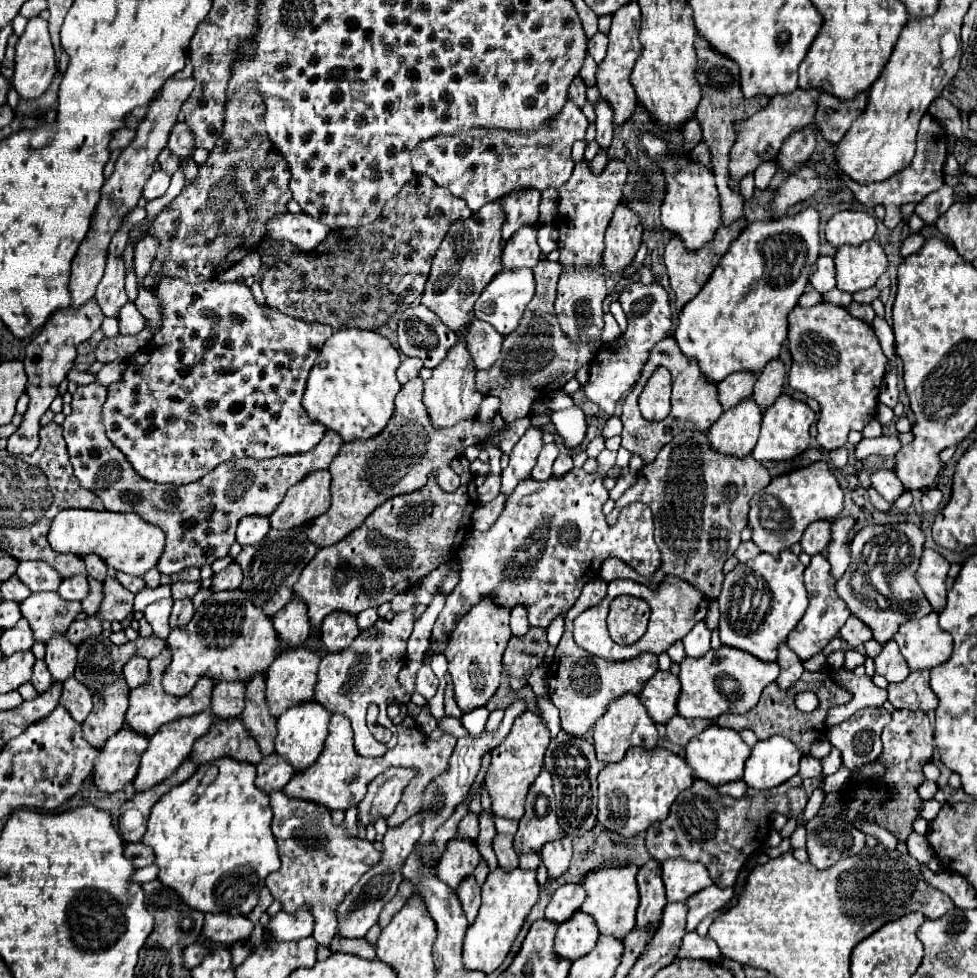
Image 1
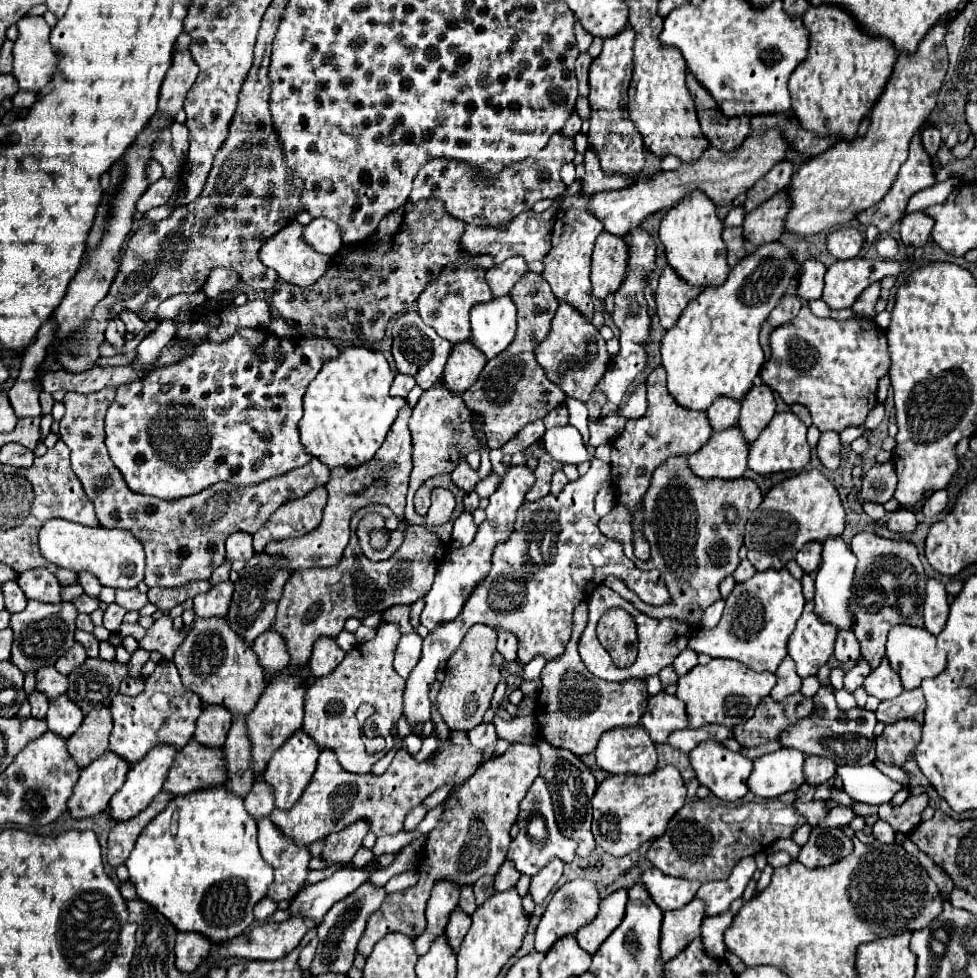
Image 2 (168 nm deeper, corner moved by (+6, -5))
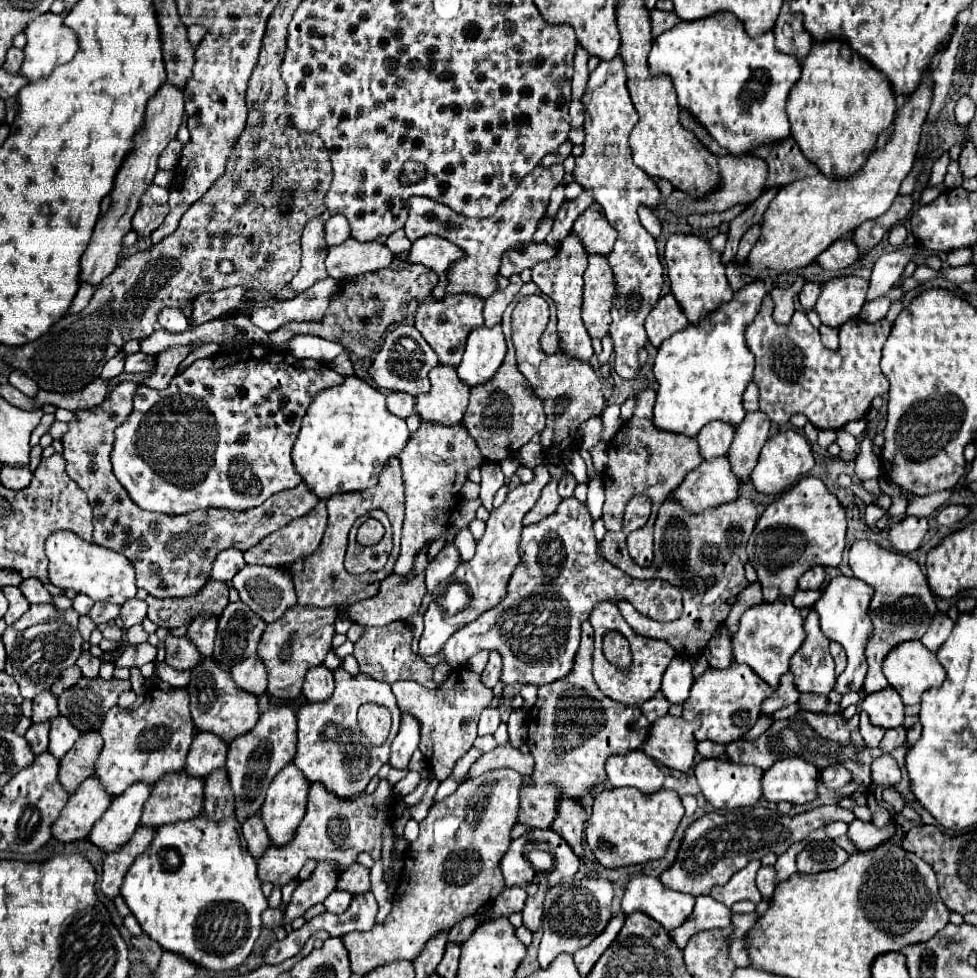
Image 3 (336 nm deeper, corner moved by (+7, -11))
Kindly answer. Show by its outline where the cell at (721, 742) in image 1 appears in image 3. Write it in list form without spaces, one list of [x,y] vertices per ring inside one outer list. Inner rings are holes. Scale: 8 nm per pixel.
[[[701,759],[693,771],[695,771],[697,783],[701,787],[701,793],[717,809],[747,807],[747,805],[757,803],[757,799],[761,797],[759,781],[763,777],[763,769],[759,769],[755,765],[739,765],[739,763],[731,763],[727,759]]]

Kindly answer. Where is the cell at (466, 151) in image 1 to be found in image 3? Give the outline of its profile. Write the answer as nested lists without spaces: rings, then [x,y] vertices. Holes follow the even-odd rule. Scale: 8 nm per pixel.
[[[557,163],[551,167],[537,165],[535,171],[531,171],[531,175],[523,179],[523,183],[519,183],[513,195],[509,195],[497,207],[495,215],[485,219],[459,215],[451,211],[451,207],[445,207],[445,203],[435,203],[433,199],[427,199],[427,197],[411,197],[405,233],[411,241],[433,233],[459,245],[467,253],[467,259],[457,261],[447,269],[447,279],[449,279],[447,293],[473,293],[487,299],[497,289],[495,275],[499,271],[499,259],[503,251],[509,247],[521,247],[533,239],[539,219],[545,217],[545,211],[549,207],[549,195],[555,189],[555,185],[563,181],[563,175],[565,175],[563,163]]]

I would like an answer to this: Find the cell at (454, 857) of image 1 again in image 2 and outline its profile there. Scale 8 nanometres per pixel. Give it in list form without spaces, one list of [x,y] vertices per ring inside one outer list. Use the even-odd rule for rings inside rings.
[[[448,881],[436,883],[436,889],[432,889],[432,897],[426,909],[426,921],[428,921],[426,931],[414,939],[414,949],[418,955],[426,955],[430,945],[444,933],[450,913],[458,905],[458,897],[460,897],[458,885],[452,885]]]

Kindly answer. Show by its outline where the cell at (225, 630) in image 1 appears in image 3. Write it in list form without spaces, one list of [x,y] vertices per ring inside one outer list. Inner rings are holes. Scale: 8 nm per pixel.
[[[201,657],[191,669],[191,681],[187,685],[191,699],[191,717],[197,731],[211,731],[231,743],[237,735],[251,731],[259,719],[259,697],[239,691],[231,683],[231,673],[215,663],[215,657]]]

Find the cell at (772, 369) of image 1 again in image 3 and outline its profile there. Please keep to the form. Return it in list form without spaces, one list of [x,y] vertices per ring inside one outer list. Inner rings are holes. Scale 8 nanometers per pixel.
[[[759,409],[749,411],[743,423],[735,429],[735,439],[731,443],[727,457],[731,459],[731,467],[739,481],[747,481],[753,467],[757,465],[761,447],[769,437],[769,427],[771,421],[767,419],[767,413]]]

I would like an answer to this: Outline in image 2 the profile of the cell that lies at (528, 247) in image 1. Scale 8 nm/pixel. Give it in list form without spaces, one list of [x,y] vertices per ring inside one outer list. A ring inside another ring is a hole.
[[[510,257],[504,261],[504,265],[496,265],[486,273],[486,281],[490,285],[492,297],[508,295],[510,289],[516,285],[516,281],[528,271],[524,257]]]

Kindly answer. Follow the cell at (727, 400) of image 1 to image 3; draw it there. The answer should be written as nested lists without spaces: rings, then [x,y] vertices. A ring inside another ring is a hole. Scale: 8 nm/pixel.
[[[707,423],[707,427],[703,427],[703,431],[699,431],[697,435],[701,457],[713,459],[717,455],[725,455],[733,441],[733,433],[735,427],[731,427],[729,423]]]

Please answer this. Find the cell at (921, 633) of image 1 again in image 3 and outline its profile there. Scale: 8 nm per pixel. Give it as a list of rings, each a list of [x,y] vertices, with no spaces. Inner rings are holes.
[[[907,641],[895,647],[895,651],[889,651],[883,661],[883,673],[905,705],[919,703],[923,691],[939,687],[945,679],[945,671],[935,653],[923,647],[921,641]]]

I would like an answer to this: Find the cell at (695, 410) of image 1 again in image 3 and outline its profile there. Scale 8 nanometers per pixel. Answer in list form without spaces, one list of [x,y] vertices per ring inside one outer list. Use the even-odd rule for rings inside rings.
[[[655,393],[649,397],[637,397],[637,409],[633,417],[619,429],[617,437],[607,447],[609,453],[609,465],[605,469],[605,505],[603,505],[603,521],[607,531],[621,531],[623,527],[623,513],[631,497],[635,495],[647,495],[653,503],[653,511],[649,517],[649,523],[641,527],[639,531],[633,531],[627,535],[627,547],[631,559],[647,567],[653,559],[653,521],[657,517],[659,505],[665,501],[665,497],[679,487],[679,483],[685,479],[685,475],[695,469],[703,459],[699,455],[697,439],[687,439],[687,435],[675,435],[671,431],[659,431],[657,427],[651,427],[651,411],[655,405]]]

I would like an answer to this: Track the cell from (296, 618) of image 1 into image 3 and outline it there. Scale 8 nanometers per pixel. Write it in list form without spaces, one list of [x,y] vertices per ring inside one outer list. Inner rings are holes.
[[[259,657],[237,663],[231,669],[231,675],[233,675],[237,687],[241,687],[253,695],[263,695],[267,689],[267,667]]]

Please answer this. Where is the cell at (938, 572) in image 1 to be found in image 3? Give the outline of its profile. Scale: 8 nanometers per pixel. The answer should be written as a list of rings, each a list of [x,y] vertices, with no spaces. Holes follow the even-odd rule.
[[[937,611],[933,615],[933,621],[931,621],[931,627],[927,629],[927,633],[921,637],[921,643],[929,649],[929,651],[937,651],[945,639],[951,635],[951,629],[953,629],[953,621],[949,619],[947,613],[941,613]]]

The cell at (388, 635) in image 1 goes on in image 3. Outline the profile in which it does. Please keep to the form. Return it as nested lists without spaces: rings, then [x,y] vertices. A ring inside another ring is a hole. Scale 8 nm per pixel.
[[[339,667],[335,671],[335,691],[331,699],[323,703],[305,703],[297,713],[299,743],[297,743],[297,755],[293,761],[311,783],[321,781],[335,795],[353,797],[361,793],[371,781],[371,777],[381,769],[381,765],[389,761],[389,745],[399,729],[399,717],[401,717],[401,711],[389,683],[377,681],[363,673],[349,675],[343,667]],[[363,703],[385,705],[393,715],[393,727],[387,739],[387,755],[377,753],[377,749],[369,745],[369,741],[363,737],[363,733],[357,727],[357,707]]]

